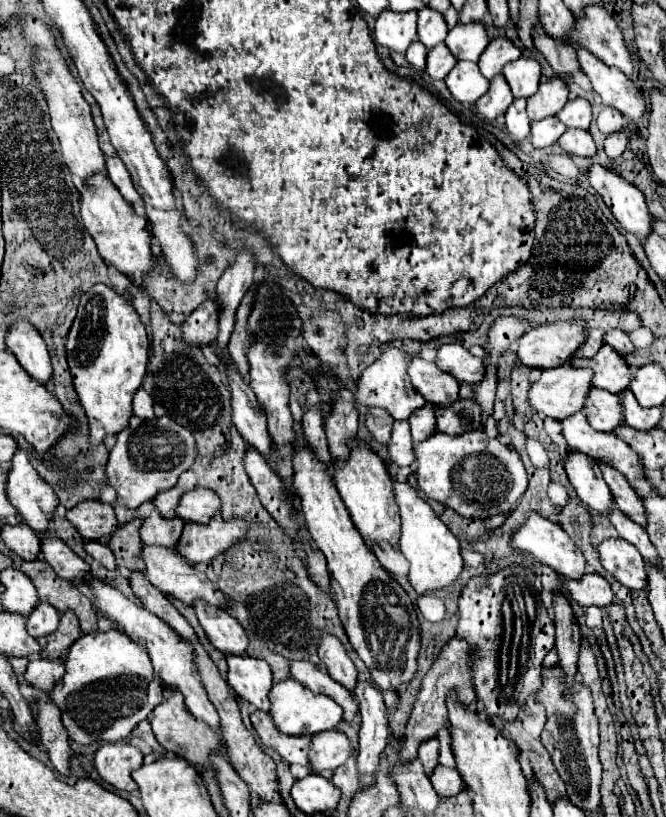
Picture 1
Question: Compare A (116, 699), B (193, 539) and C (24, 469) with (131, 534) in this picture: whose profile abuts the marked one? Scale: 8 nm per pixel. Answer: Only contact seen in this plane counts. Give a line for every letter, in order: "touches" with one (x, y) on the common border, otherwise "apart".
A: apart
B: apart
C: apart

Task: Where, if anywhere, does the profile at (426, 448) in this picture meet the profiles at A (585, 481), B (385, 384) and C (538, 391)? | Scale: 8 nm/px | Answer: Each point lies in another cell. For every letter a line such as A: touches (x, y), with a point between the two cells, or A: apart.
A: apart
B: touches (416, 410)
C: apart

